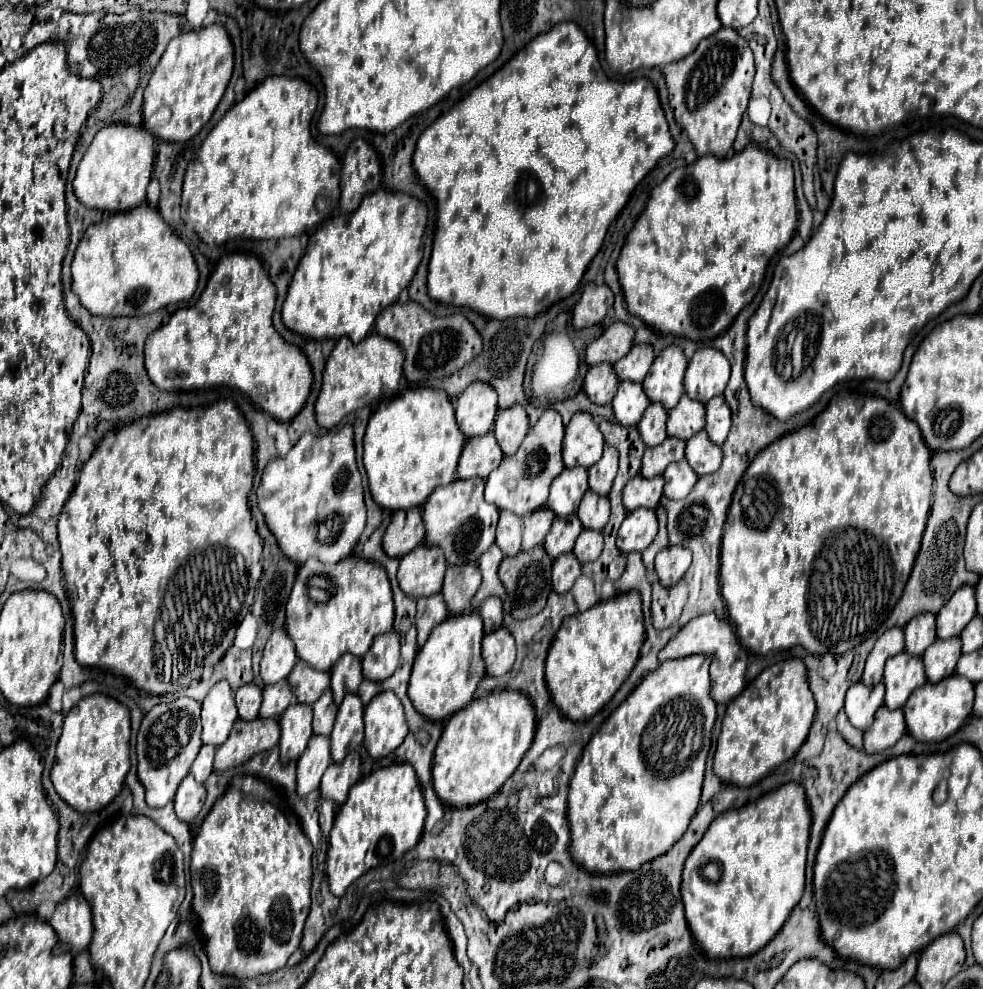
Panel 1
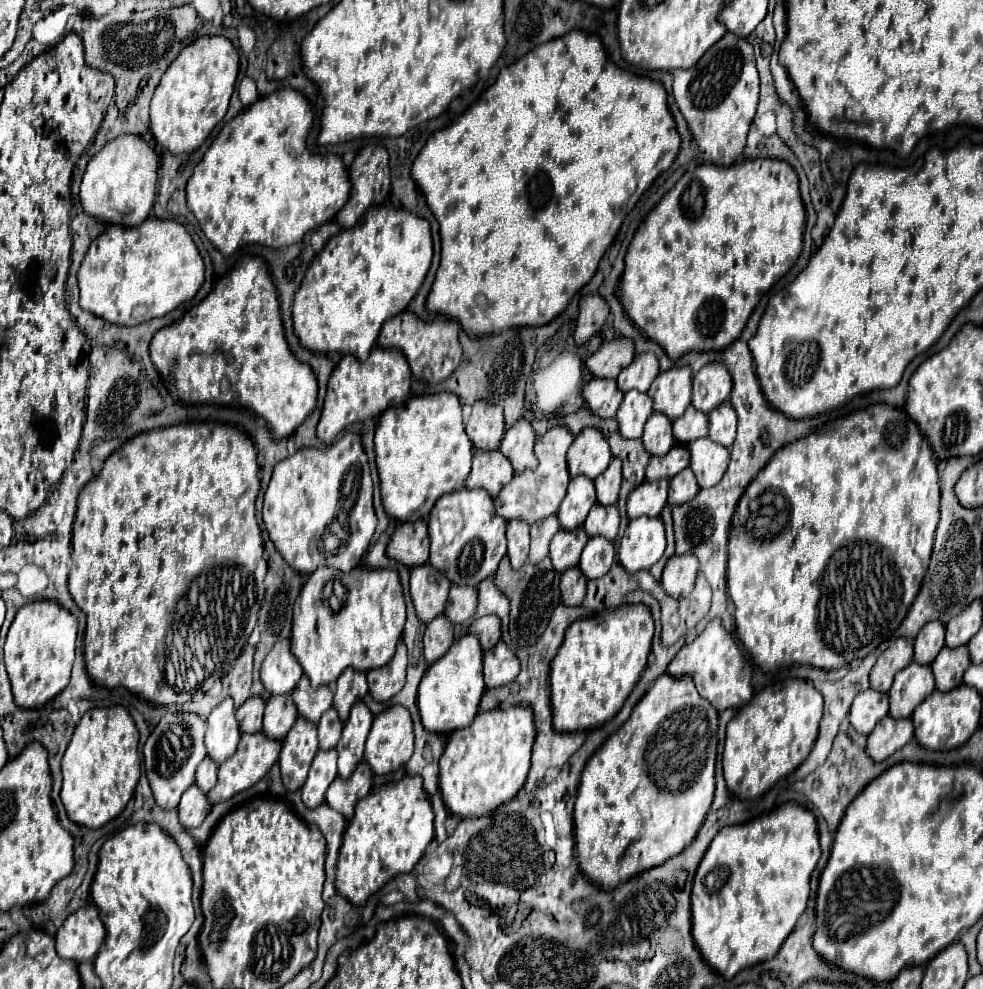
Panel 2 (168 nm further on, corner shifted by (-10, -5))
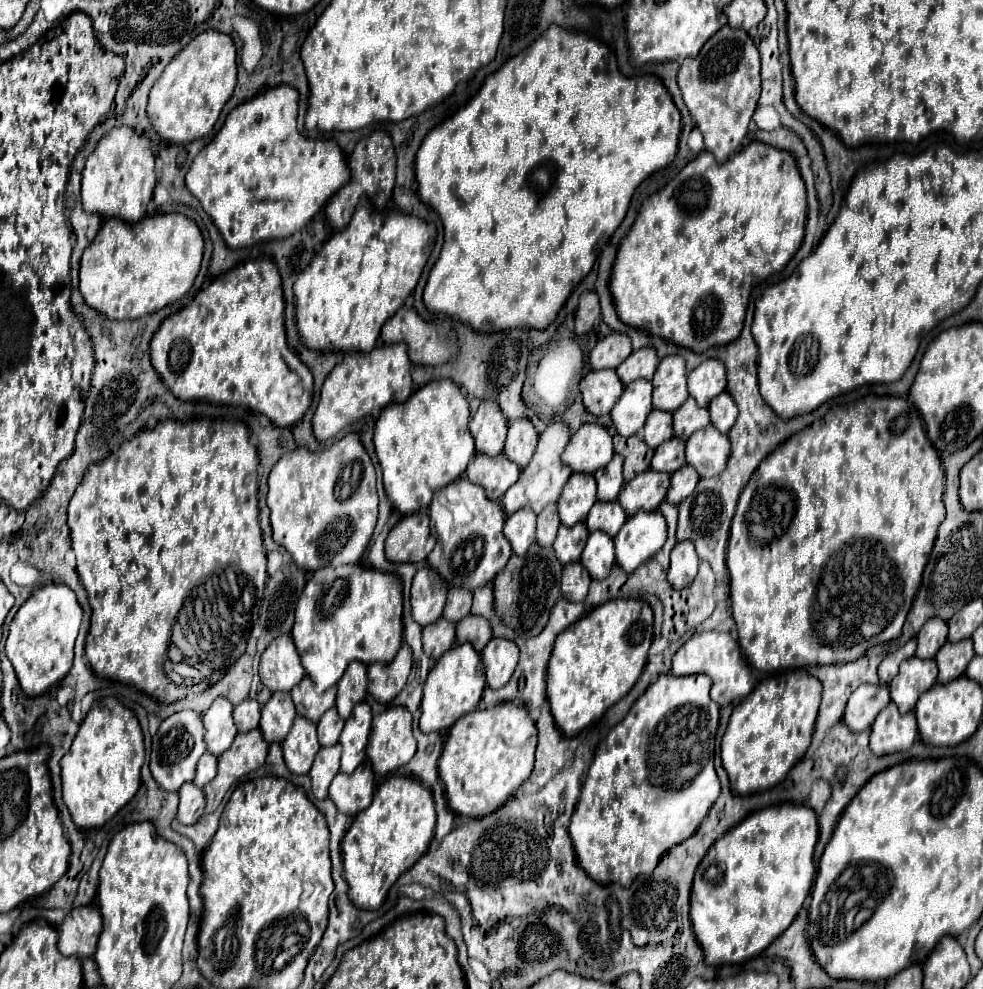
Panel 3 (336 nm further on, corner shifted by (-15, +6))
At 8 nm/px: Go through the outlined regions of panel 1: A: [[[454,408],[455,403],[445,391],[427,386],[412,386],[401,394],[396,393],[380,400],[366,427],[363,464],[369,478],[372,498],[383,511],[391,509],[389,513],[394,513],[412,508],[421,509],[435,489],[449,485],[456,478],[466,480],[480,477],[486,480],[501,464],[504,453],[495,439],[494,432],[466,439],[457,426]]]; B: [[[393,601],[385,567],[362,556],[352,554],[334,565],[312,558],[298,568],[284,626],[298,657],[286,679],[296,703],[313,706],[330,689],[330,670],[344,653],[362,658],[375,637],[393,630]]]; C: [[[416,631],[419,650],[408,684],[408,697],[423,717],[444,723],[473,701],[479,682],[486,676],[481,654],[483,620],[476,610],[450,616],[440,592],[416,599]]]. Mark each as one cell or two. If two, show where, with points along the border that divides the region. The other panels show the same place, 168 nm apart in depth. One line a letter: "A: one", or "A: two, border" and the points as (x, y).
A: two, border (466, 439), (455, 467), (456, 477)
B: two, border (298, 660), (301, 659), (315, 670), (329, 672)
C: two, border (449, 615), (429, 633), (419, 649)

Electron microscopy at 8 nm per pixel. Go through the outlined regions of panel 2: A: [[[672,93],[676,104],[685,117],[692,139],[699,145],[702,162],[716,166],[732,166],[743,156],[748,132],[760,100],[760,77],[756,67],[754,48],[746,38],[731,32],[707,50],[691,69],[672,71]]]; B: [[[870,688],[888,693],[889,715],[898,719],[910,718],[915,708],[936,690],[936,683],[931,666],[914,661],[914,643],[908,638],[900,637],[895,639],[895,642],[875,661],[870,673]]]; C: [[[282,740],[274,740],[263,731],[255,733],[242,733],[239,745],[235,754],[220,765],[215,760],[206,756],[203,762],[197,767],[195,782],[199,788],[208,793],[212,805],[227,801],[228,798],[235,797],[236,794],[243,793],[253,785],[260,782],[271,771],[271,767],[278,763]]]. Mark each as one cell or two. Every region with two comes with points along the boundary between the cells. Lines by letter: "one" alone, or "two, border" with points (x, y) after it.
A: one
B: two, border (913, 661), (903, 667), (893, 677), (888, 692)
C: two, border (218, 765), (216, 783), (207, 792)

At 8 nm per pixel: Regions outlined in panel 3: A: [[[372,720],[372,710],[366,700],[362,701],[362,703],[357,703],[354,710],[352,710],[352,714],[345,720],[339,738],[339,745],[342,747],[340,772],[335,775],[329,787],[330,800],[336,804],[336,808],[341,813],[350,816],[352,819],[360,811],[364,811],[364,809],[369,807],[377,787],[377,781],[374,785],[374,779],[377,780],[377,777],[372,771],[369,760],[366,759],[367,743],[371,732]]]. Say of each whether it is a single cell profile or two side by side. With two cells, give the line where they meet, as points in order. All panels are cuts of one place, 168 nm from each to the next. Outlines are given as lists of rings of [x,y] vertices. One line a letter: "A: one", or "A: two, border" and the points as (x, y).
A: two, border (365, 758), (351, 772), (340, 772)

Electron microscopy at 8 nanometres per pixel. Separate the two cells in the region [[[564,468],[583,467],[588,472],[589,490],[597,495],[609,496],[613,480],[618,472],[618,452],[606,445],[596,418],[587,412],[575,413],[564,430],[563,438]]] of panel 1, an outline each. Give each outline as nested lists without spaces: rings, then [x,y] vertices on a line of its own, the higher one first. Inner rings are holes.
[[[587,412],[575,413],[564,430],[564,468],[589,469],[601,459],[604,447],[606,444],[596,418]]]
[[[606,445],[598,463],[587,469],[589,490],[597,495],[609,496],[613,480],[618,472],[618,452],[611,445]]]

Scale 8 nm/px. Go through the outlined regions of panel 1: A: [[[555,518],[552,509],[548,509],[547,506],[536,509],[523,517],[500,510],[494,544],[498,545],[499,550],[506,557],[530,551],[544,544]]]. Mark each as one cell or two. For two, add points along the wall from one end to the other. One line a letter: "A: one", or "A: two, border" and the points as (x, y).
A: two, border (522, 517), (523, 526), (520, 546), (522, 551)

